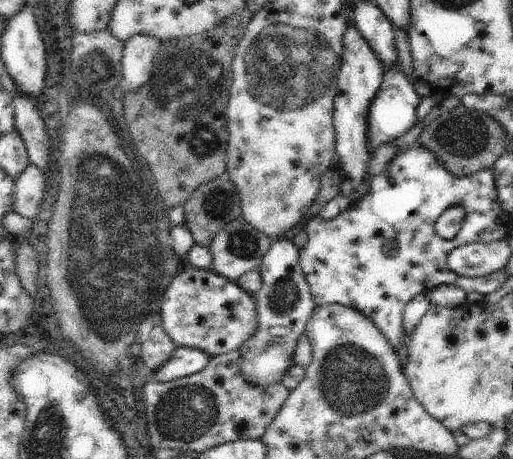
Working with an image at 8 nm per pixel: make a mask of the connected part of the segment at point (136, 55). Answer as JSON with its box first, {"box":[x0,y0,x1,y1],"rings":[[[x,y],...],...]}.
{"box":[122,34,162,92],"rings":[[[137,34],[124,42],[122,74],[128,92],[141,87],[151,77],[153,57],[162,43],[153,36]]]}

